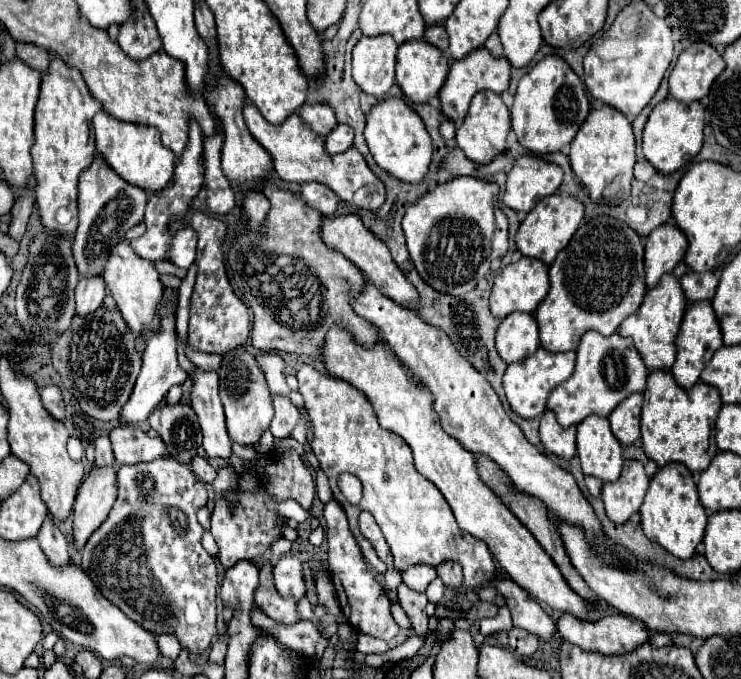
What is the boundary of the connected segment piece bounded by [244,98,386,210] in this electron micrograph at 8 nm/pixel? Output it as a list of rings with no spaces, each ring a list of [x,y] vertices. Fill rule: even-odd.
[[[248,98],[244,100],[244,120],[246,120],[246,126],[252,134],[252,138],[272,156],[274,170],[278,172],[278,176],[282,180],[298,182],[298,184],[314,180],[314,182],[326,184],[338,194],[340,200],[350,202],[358,208],[376,210],[384,204],[384,200],[386,200],[384,184],[368,168],[364,156],[356,148],[350,148],[336,156],[330,156],[330,154],[326,154],[326,148],[324,148],[326,138],[314,134],[308,126],[304,126],[304,122],[302,122],[302,118],[298,118],[298,114],[292,114],[284,124],[280,124],[276,128],[266,118],[262,118],[260,110]]]

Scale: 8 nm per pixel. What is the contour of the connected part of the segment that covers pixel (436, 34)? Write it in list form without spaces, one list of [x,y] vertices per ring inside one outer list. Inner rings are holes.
[[[430,26],[426,28],[426,34],[424,38],[430,42],[430,44],[436,44],[440,50],[448,50],[448,34],[444,30],[444,26]]]

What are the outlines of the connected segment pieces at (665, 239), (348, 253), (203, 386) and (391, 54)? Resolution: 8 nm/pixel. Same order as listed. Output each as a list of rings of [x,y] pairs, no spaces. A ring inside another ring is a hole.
[[[668,222],[654,228],[644,244],[646,286],[654,288],[666,272],[672,272],[674,266],[684,258],[686,248],[688,240],[678,226]]]
[[[346,214],[346,216],[324,216],[322,218],[322,240],[326,244],[330,244],[332,248],[336,248],[338,252],[342,252],[378,290],[382,290],[388,298],[392,298],[394,302],[412,308],[414,310],[414,302],[418,300],[418,292],[414,290],[414,286],[408,282],[408,278],[398,270],[398,266],[394,264],[390,250],[386,248],[386,244],[380,238],[374,238],[374,234],[370,230],[366,230],[366,226],[362,224],[358,214]]]
[[[196,368],[192,374],[192,394],[190,406],[200,418],[200,428],[204,434],[204,450],[210,458],[228,458],[232,454],[232,440],[226,432],[224,410],[218,396],[218,374],[214,370]]]
[[[390,34],[378,38],[362,36],[352,50],[352,76],[354,82],[376,98],[382,98],[394,84],[398,44]]]

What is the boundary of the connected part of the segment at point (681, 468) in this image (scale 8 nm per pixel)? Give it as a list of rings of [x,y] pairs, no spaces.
[[[678,462],[666,464],[650,480],[650,488],[640,508],[640,516],[642,516],[640,526],[646,538],[652,542],[658,542],[666,552],[670,552],[680,560],[688,560],[696,554],[696,546],[702,542],[704,528],[708,522],[706,510],[698,498],[694,476],[684,464],[678,464]]]

